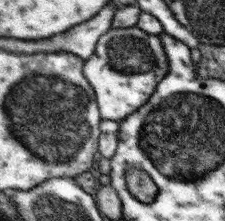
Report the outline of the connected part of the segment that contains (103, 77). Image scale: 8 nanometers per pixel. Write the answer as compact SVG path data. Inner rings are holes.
M138 27L112 29L98 37L94 52L88 60L84 60L84 75L93 87L94 94L98 96L98 110L102 120L120 122L140 108L150 92L154 92L154 84L158 83L168 72L168 60L163 49L162 38L157 34L150 34ZM104 52L109 58L108 70L104 70ZM96 56L96 64L94 64Z

